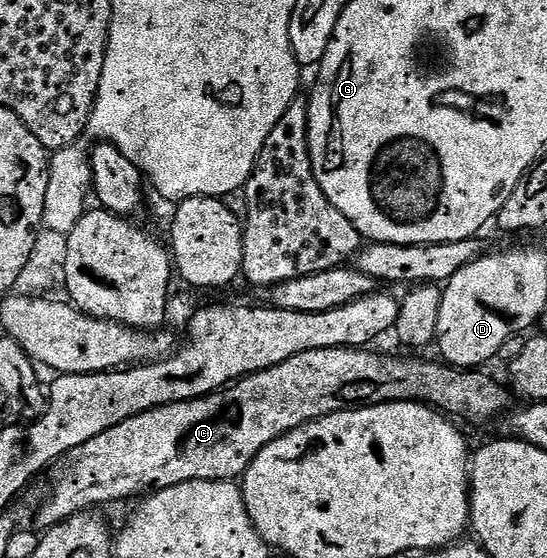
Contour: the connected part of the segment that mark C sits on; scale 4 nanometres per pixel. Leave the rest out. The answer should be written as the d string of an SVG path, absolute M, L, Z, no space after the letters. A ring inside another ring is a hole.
M327 348L315 352L299 352L299 356L291 356L291 360L283 360L283 364L275 364L275 368L248 374L241 381L226 386L224 390L216 390L205 398L160 406L139 416L131 416L131 420L123 420L123 424L107 428L107 432L99 432L95 440L87 440L87 444L67 455L68 461L64 463L65 471L57 482L57 491L38 508L32 525L44 532L58 526L60 522L66 522L71 516L97 508L93 506L121 502L136 494L166 490L191 480L231 482L240 479L255 456L259 456L267 444L279 440L279 436L344 410L358 410L360 406L421 402L424 406L441 411L450 419L466 418L469 422L489 422L510 409L510 387L504 381L496 382L489 374L481 374L485 372L480 369L458 368L441 360L423 362L419 356L384 358L371 351L369 348Z

